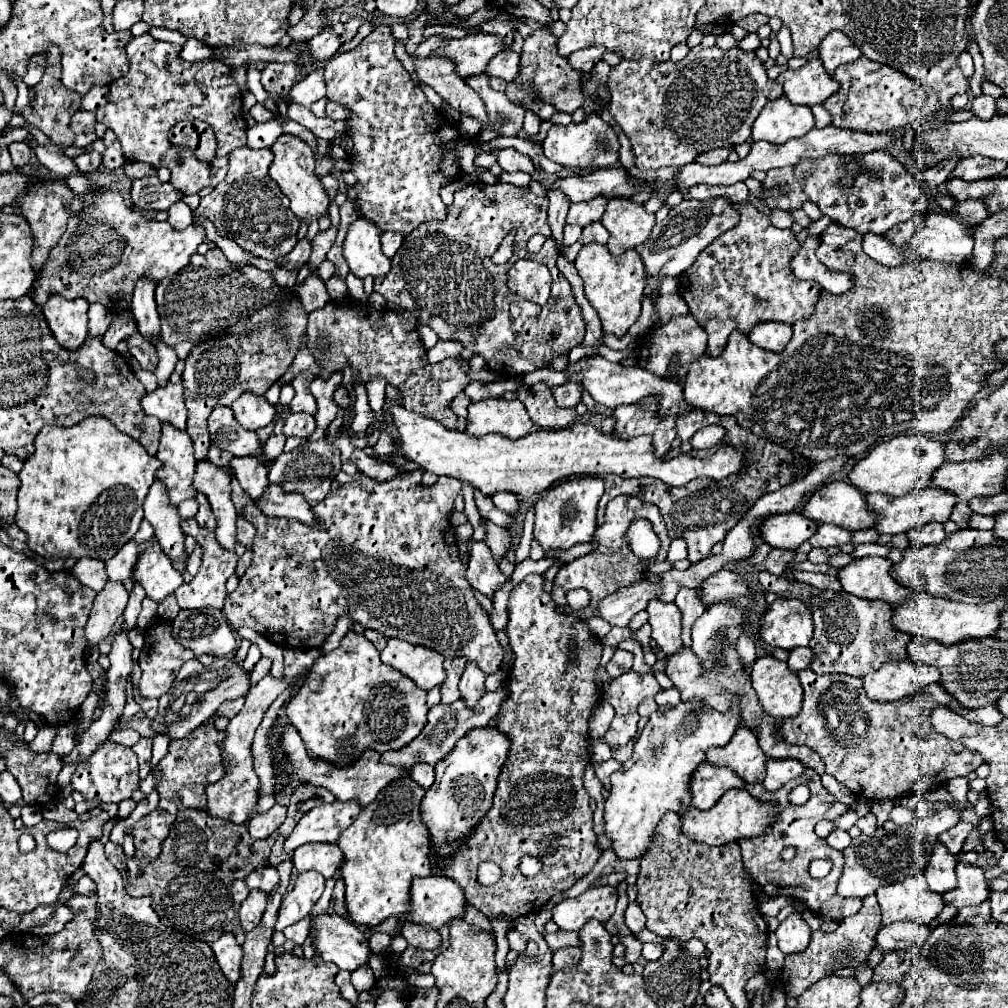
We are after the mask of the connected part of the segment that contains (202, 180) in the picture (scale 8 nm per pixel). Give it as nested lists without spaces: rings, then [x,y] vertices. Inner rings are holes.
[[[149,35],[133,37],[127,43],[129,71],[109,85],[109,103],[97,113],[97,121],[115,131],[129,161],[143,161],[157,169],[167,167],[175,189],[199,193],[203,187],[215,187],[223,181],[229,151],[247,143],[247,123],[243,117],[243,95],[229,79],[231,69],[221,61],[181,61],[179,49],[179,45],[155,41]],[[181,119],[199,119],[215,129],[217,155],[209,165],[169,143],[167,135]]]

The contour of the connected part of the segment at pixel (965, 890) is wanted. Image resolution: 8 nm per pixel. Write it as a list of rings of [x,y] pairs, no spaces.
[[[959,861],[955,867],[957,887],[943,893],[945,905],[963,909],[967,905],[981,905],[989,899],[989,887],[985,883],[985,871],[979,865],[969,865]]]

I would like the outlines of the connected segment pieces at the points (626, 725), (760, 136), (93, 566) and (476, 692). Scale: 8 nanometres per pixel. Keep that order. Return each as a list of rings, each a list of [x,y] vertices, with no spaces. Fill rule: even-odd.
[[[629,671],[609,683],[603,695],[615,707],[615,717],[611,721],[611,727],[603,737],[609,747],[623,747],[629,743],[631,735],[637,733],[639,703],[649,697],[655,697],[659,691],[661,685],[657,683],[653,673],[641,675]]]
[[[787,97],[769,101],[753,123],[753,141],[783,145],[793,137],[803,137],[815,127],[815,117],[807,105],[795,105]]]
[[[87,557],[79,559],[71,569],[71,575],[75,575],[83,585],[91,587],[93,591],[101,591],[107,583],[105,563],[99,559],[87,559]]]
[[[467,661],[461,681],[459,681],[459,691],[469,707],[473,707],[481,699],[481,695],[485,693],[483,683],[485,683],[485,673],[479,667],[475,667],[473,661]]]

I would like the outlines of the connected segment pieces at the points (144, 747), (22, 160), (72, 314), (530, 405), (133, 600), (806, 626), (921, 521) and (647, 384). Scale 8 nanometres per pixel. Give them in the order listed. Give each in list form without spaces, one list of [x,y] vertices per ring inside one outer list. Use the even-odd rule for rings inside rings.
[[[141,737],[139,743],[133,747],[135,755],[139,757],[139,771],[141,771],[139,777],[141,779],[145,779],[149,775],[149,771],[151,771],[151,745],[153,745],[153,739]]]
[[[11,143],[9,145],[9,153],[11,153],[11,159],[13,159],[15,169],[19,169],[19,167],[23,167],[23,165],[29,163],[31,147],[27,143]]]
[[[51,295],[43,305],[43,315],[53,331],[57,343],[65,349],[77,349],[87,337],[87,309],[89,303],[79,299],[65,299]]]
[[[535,383],[531,387],[523,385],[523,387],[519,387],[517,393],[537,427],[565,429],[579,419],[575,409],[565,409],[555,403],[547,383]]]
[[[135,583],[133,591],[129,593],[129,601],[127,601],[127,607],[125,607],[125,623],[129,625],[129,629],[135,629],[137,627],[137,615],[141,611],[141,599],[145,597],[145,591],[141,589],[141,585]]]
[[[775,599],[761,617],[761,637],[771,647],[793,651],[809,645],[811,633],[811,609],[807,609],[799,599]]]
[[[927,487],[927,489],[919,489],[919,491],[911,491],[903,497],[887,497],[883,493],[871,493],[867,495],[867,503],[869,503],[869,509],[877,511],[881,517],[875,525],[875,529],[879,533],[901,533],[901,531],[911,531],[919,525],[925,525],[925,523],[931,523],[931,521],[937,521],[937,523],[945,523],[957,503],[957,497],[955,493],[947,493],[943,489],[933,489],[933,487]]]
[[[593,357],[593,359],[585,361],[585,367],[587,369],[585,369],[583,377],[581,377],[581,383],[591,393],[591,397],[595,399],[595,403],[599,403],[599,405],[617,407],[617,405],[623,405],[623,403],[639,403],[641,399],[655,395],[655,397],[659,397],[659,409],[657,409],[657,417],[659,419],[667,417],[669,409],[673,409],[673,407],[679,407],[677,417],[681,417],[683,413],[691,411],[691,407],[683,401],[683,391],[681,391],[679,383],[675,383],[671,379],[655,377],[647,369],[641,369],[637,365],[623,367],[619,363],[609,363],[603,357]]]

